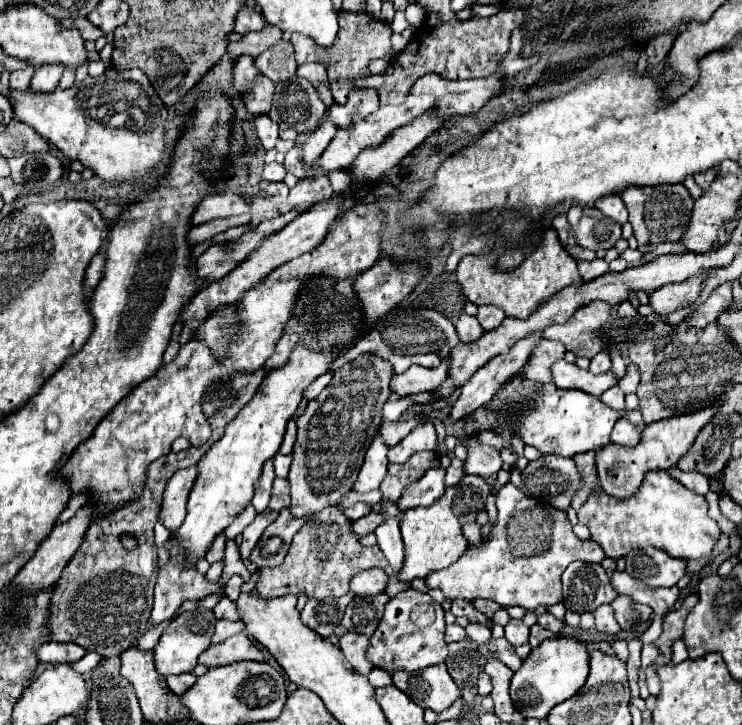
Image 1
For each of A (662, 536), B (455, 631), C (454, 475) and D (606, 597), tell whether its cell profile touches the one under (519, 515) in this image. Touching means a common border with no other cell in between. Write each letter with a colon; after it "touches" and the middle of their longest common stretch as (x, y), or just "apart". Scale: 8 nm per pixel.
A: touches (599, 545)
B: apart
C: apart
D: touches (567, 567)

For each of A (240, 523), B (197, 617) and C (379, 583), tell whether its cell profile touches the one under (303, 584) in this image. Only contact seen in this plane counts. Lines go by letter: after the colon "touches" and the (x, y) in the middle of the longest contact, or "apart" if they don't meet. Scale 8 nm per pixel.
A: apart
B: apart
C: touches (366, 569)

